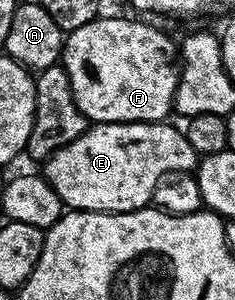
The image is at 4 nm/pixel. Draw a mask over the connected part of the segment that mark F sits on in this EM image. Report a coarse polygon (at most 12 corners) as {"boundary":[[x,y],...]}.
{"boundary":[[136,19],[67,32],[93,124],[169,118],[178,43]]}

